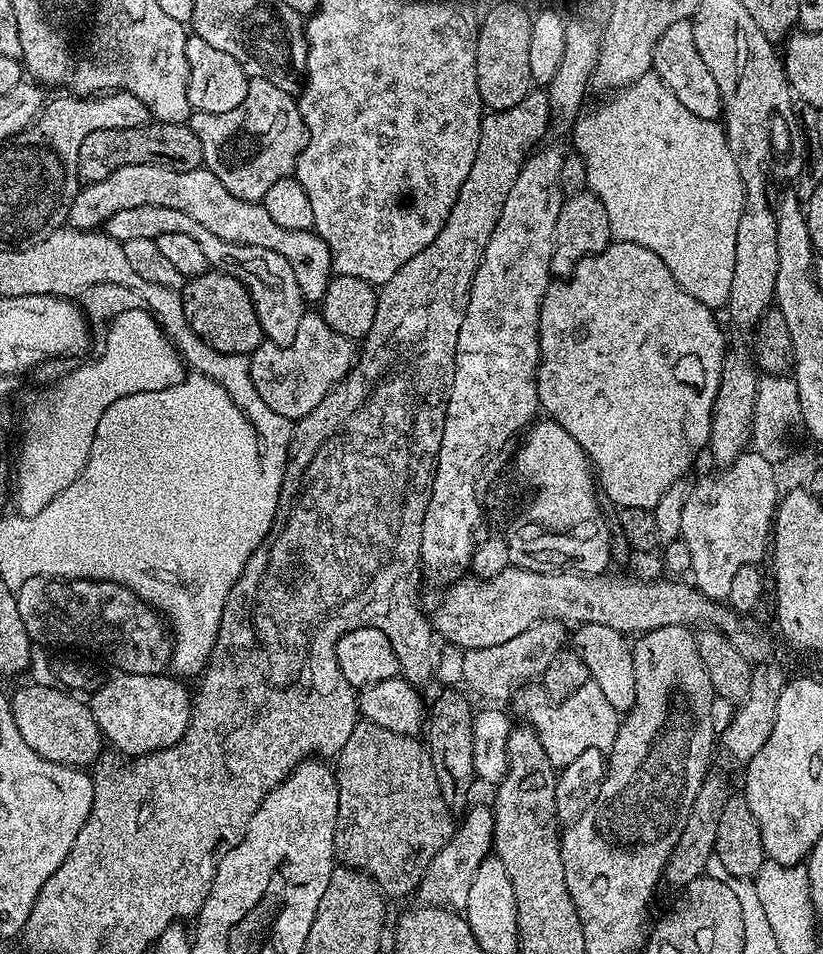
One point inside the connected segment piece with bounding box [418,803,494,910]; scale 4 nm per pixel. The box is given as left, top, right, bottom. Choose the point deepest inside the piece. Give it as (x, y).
(446, 883)

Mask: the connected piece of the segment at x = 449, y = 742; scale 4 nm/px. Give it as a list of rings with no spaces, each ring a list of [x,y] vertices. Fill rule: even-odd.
[[[448,686],[436,696],[436,701],[431,701],[430,713],[426,718],[426,747],[434,774],[438,778],[438,786],[442,790],[442,798],[446,806],[453,814],[460,814],[465,811],[468,800],[468,787],[477,783],[478,777],[474,766],[474,746],[472,745],[472,718],[474,708],[468,705],[468,700],[462,693],[456,692],[455,687]]]

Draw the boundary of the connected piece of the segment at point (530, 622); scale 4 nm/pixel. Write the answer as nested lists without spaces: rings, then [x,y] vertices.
[[[509,566],[506,570],[502,570],[502,574],[498,574],[494,578],[489,580],[482,580],[479,578],[467,578],[468,580],[460,580],[457,584],[452,584],[444,592],[444,597],[440,600],[440,605],[436,608],[436,613],[431,613],[430,619],[435,635],[440,636],[449,645],[455,646],[461,650],[476,648],[476,647],[488,647],[501,645],[502,642],[507,642],[510,638],[518,637],[518,634],[522,630],[526,630],[527,627],[534,626],[540,620],[558,620],[564,623],[566,626],[579,626],[588,623],[598,623],[603,626],[610,626],[611,629],[620,631],[623,634],[631,634],[630,632],[636,632],[635,634],[643,634],[650,630],[658,630],[662,626],[678,626],[683,624],[685,628],[691,628],[699,630],[702,628],[710,628],[717,632],[721,632],[723,636],[728,639],[730,646],[734,646],[734,650],[738,650],[738,654],[742,654],[742,658],[746,658],[748,663],[753,666],[761,665],[763,662],[769,661],[768,659],[772,654],[772,640],[766,633],[752,625],[748,618],[745,618],[741,613],[735,612],[728,606],[727,603],[717,602],[711,600],[706,594],[702,594],[700,589],[693,586],[691,583],[685,582],[680,578],[663,578],[664,580],[631,580],[628,576],[608,576],[609,574],[601,574],[599,576],[586,576],[582,572],[532,572],[528,568],[518,568],[515,566]]]

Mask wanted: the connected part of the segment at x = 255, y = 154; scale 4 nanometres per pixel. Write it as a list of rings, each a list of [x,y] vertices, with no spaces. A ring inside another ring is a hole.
[[[257,76],[249,79],[246,98],[234,110],[226,110],[226,114],[193,112],[190,126],[202,142],[203,167],[212,171],[234,198],[257,202],[263,201],[274,182],[295,173],[296,160],[308,138],[297,97]]]

